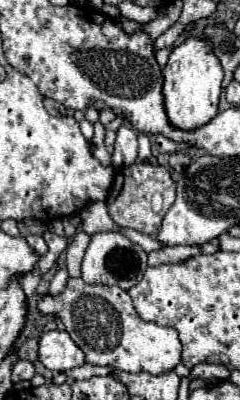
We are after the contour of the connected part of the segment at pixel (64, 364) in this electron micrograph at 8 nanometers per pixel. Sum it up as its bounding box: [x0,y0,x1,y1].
[38,331,84,371]

